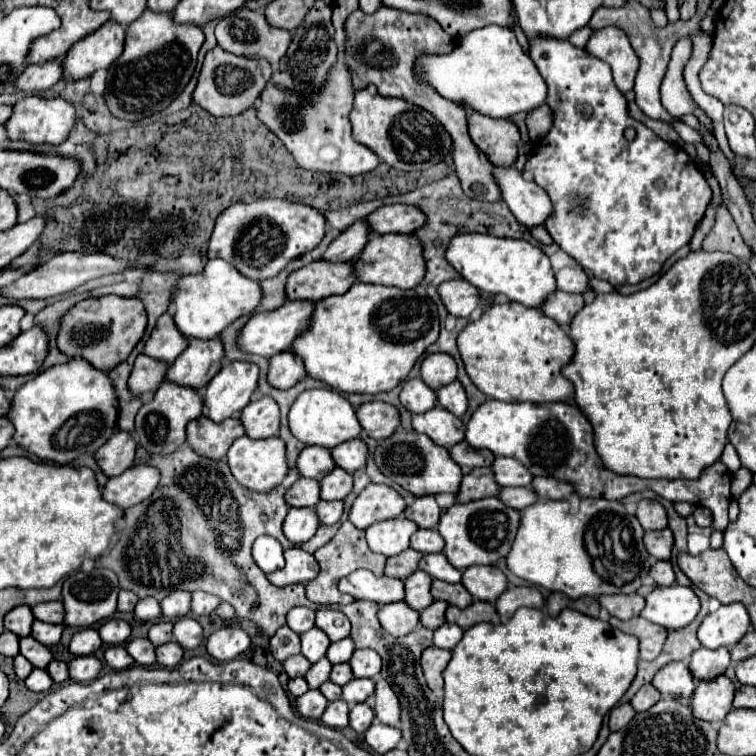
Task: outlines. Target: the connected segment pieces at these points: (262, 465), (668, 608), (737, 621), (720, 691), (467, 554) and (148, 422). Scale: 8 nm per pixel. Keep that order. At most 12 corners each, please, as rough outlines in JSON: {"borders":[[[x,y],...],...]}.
{"borders":[[[237,438],[227,464],[237,482],[273,490],[289,472],[285,442]],[[657,586],[643,618],[667,630],[687,626],[699,598],[687,586]],[[743,604],[719,606],[701,622],[705,648],[733,646],[751,628]],[[725,674],[699,682],[691,700],[701,720],[721,722],[735,684]],[[499,498],[455,504],[437,530],[455,568],[507,558],[521,522]],[[165,380],[139,408],[133,438],[151,454],[185,442],[201,394]]]}

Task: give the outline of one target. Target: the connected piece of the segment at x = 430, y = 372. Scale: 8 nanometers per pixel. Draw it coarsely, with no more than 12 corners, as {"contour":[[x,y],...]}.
{"contour":[[445,352],[427,356],[421,378],[433,390],[457,378],[457,364]]}

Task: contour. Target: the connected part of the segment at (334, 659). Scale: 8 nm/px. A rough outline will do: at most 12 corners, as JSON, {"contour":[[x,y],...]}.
{"contour":[[351,638],[329,646],[327,658],[331,664],[349,662],[355,652]]}

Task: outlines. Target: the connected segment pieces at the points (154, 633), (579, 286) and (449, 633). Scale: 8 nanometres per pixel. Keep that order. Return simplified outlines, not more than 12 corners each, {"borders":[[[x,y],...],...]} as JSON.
{"borders":[[[157,622],[149,640],[159,646],[173,640],[173,622]],[[575,264],[559,270],[557,288],[589,294],[589,276]],[[457,624],[435,630],[435,646],[453,650],[463,638]]]}

